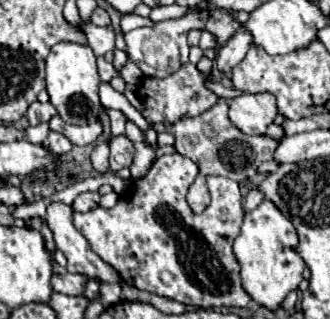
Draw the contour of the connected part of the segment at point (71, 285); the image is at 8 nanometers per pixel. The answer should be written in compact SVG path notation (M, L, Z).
M62 274L62 276L52 276L52 290L68 296L84 296L86 284L90 282L88 276L84 274Z

